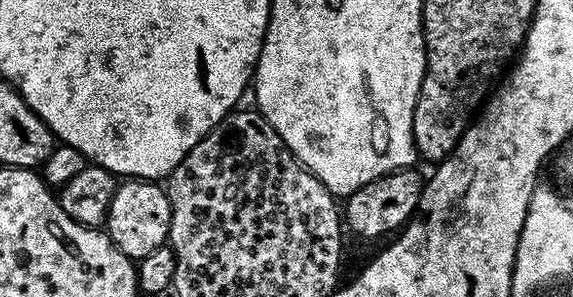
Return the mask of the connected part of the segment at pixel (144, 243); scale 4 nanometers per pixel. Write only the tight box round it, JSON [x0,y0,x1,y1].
[106,179,171,259]

